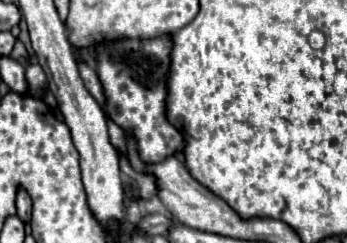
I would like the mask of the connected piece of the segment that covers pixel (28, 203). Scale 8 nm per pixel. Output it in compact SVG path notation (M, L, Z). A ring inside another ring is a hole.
M20 190L18 196L16 196L16 208L18 208L18 218L24 224L28 224L30 218L32 218L32 200L24 190Z

